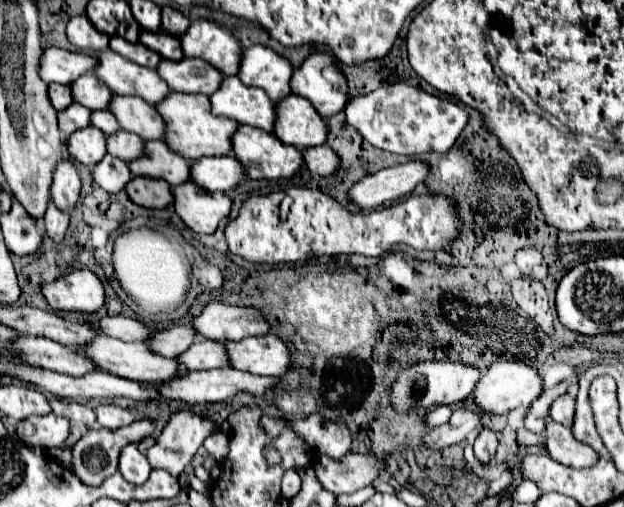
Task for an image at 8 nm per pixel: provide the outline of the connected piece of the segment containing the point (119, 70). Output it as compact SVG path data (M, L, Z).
M111 49L99 55L99 67L95 69L95 75L115 95L137 95L151 105L157 105L169 93L167 83L157 71L127 61Z

